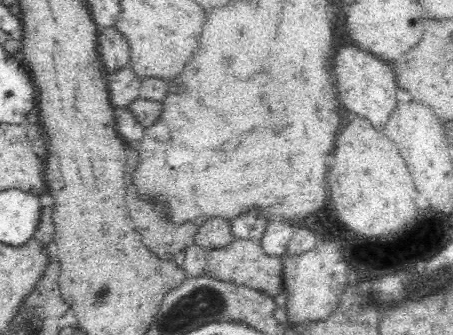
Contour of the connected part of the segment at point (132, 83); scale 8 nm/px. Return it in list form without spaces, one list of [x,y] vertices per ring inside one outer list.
[[[124,67],[112,73],[105,73],[108,83],[108,92],[111,105],[118,111],[129,107],[139,99],[140,83],[135,72],[129,67]]]

